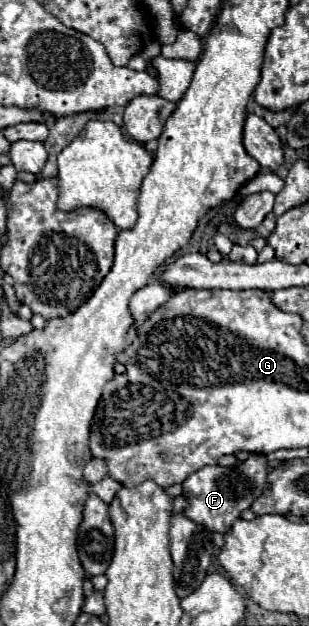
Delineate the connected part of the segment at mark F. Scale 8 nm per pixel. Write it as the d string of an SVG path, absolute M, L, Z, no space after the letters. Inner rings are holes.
M249 454L249 458L243 464L235 464L231 468L223 466L205 466L183 482L183 496L187 498L187 506L183 514L193 520L195 524L201 524L213 532L227 532L231 524L239 518L243 510L247 510L253 500L257 500L263 494L263 488L267 484L267 458L263 454Z

